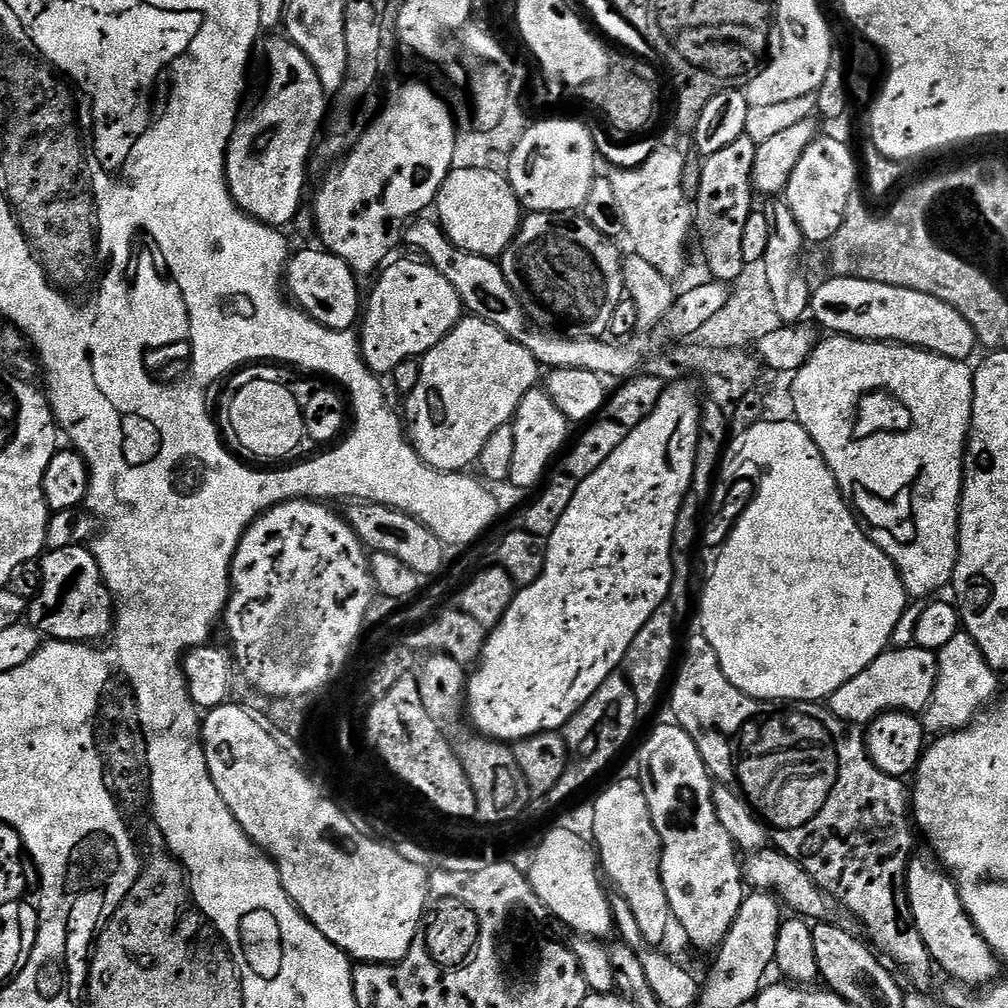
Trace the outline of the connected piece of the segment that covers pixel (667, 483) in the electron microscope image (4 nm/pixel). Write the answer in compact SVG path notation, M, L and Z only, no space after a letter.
M672 382L661 392L654 410L637 426L631 429L627 438L590 474L576 485L576 493L566 506L558 526L546 537L548 553L542 574L533 584L523 585L513 595L510 606L504 616L489 631L488 641L480 651L478 666L471 669L466 689L466 716L476 726L475 731L482 736L491 736L494 740L515 742L525 740L527 736L537 736L539 732L554 732L563 729L568 719L584 705L589 698L623 665L624 656L630 651L630 642L638 639L642 626L658 610L660 604L669 599L672 590L672 535L674 526L680 517L682 502L692 492L692 480L696 477L696 451L700 445L700 425L702 423L702 400L687 382Z

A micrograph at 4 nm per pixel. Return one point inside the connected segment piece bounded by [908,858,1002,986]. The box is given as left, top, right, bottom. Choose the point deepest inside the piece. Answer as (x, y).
(956, 945)

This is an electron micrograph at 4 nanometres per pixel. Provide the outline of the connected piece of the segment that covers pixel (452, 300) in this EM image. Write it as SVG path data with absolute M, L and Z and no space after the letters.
M418 259L389 263L379 273L380 281L372 293L367 293L358 335L360 353L371 372L390 374L402 362L423 357L462 319L461 300L454 286L430 263Z

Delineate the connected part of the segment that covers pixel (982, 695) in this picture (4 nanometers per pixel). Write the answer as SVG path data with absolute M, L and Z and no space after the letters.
M963 630L954 634L954 638L950 638L950 642L946 642L946 646L938 650L936 661L938 678L934 694L922 713L922 723L925 733L928 734L943 734L971 724L981 709L993 703L997 695L996 687L1001 680L994 669L985 662L971 634Z

